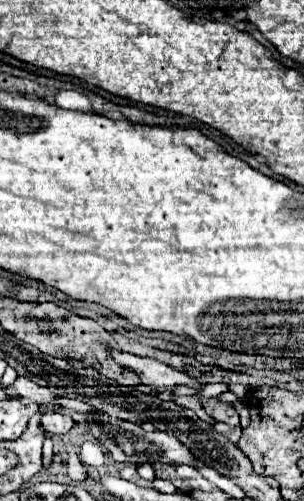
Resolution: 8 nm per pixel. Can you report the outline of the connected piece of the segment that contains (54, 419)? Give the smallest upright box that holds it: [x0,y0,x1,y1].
[41,412,74,435]

